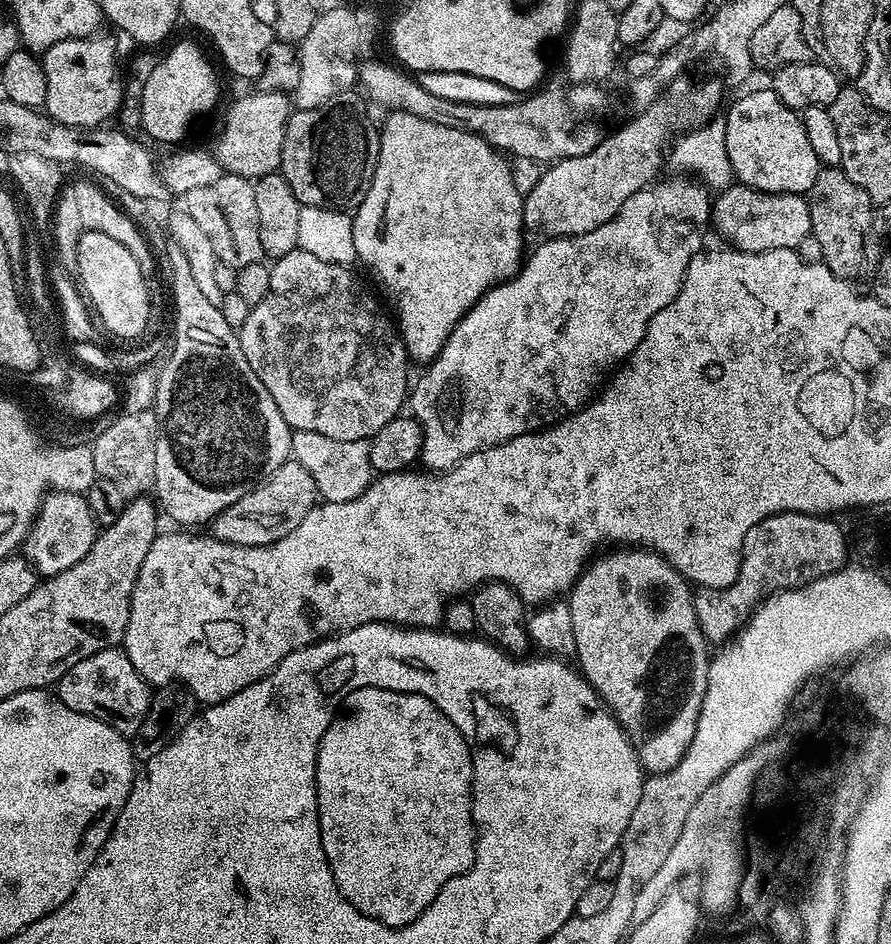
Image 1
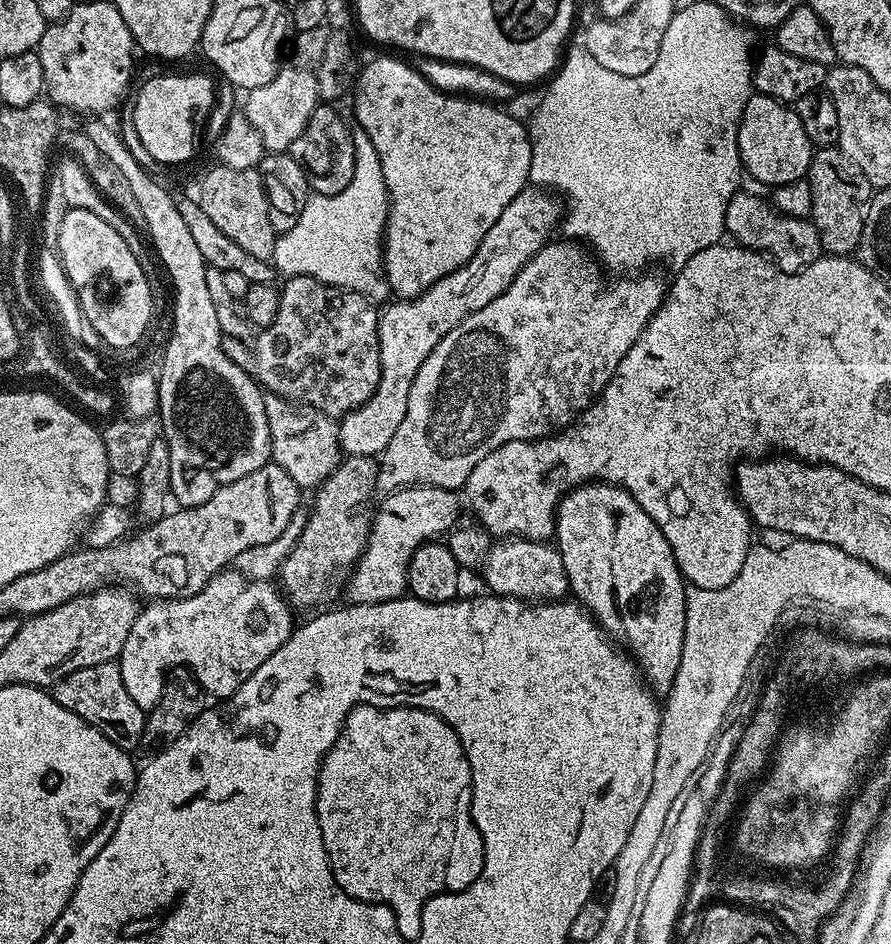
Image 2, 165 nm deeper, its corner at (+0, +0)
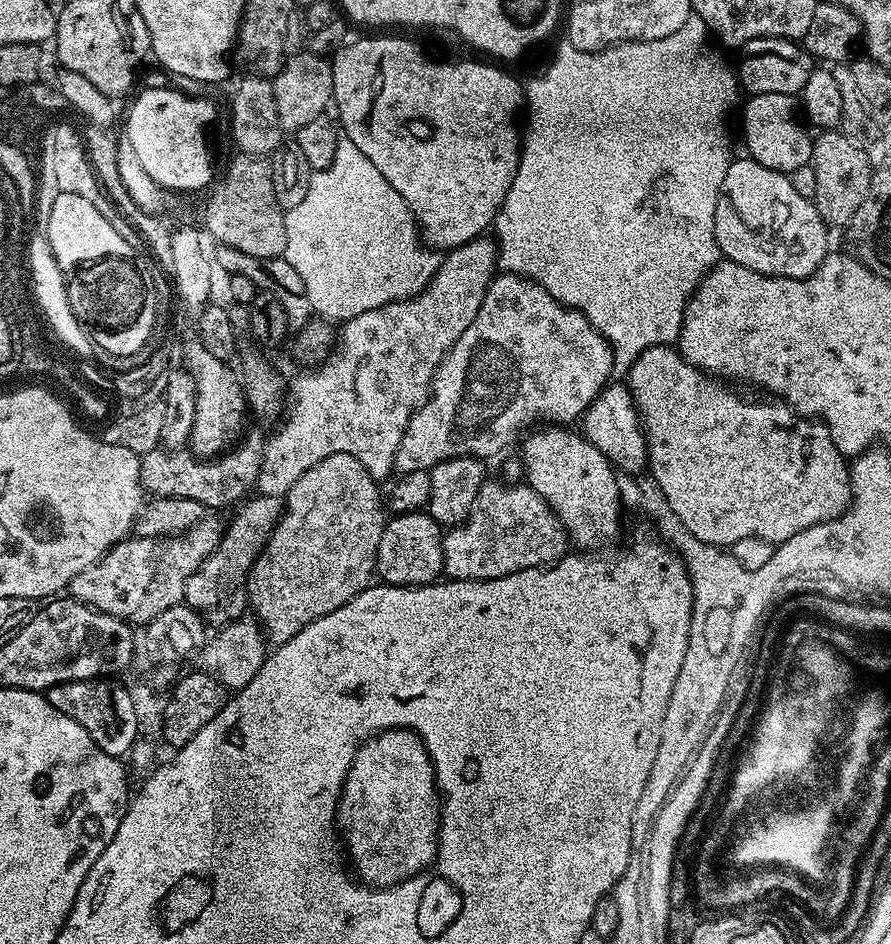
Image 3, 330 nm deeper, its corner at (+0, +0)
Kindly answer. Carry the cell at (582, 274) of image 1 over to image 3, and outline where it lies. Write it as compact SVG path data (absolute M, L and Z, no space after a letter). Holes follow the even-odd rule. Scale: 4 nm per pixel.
M519 274L497 275L493 279L492 285L486 290L486 298L482 298L482 306L478 306L478 315L475 316L474 322L470 322L470 326L466 326L462 338L458 338L458 342L454 342L452 349L444 355L444 361L438 366L436 376L432 379L428 399L417 408L410 418L402 436L402 442L398 446L395 471L403 474L429 470L438 463L464 457L475 457L484 462L487 461L487 456L498 455L507 444L514 443L516 439L517 443L522 434L527 433L529 429L541 422L547 422L552 426L575 425L575 420L577 423L583 417L584 412L594 402L596 395L609 383L610 377L608 375L612 371L614 371L612 347L604 339L603 334L581 312L577 312L574 308L567 308L565 304L560 304L539 282L530 280L527 276Z

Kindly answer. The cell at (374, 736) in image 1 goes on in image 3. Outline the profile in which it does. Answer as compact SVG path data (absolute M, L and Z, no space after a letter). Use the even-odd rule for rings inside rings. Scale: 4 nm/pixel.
M385 728L364 741L356 749L336 805L338 832L351 867L352 864L356 867L355 875L373 888L390 888L409 880L411 876L421 875L425 871L423 868L435 861L438 851L441 803L432 760L415 732Z

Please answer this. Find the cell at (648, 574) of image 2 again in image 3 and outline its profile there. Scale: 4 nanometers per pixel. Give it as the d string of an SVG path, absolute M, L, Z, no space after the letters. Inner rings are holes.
M544 426L539 430L532 430L523 437L524 460L522 472L526 477L528 487L539 494L550 506L550 510L564 524L568 531L568 539L577 549L592 550L595 544L603 540L616 540L620 536L620 482L617 469L587 440L579 431L568 426Z

